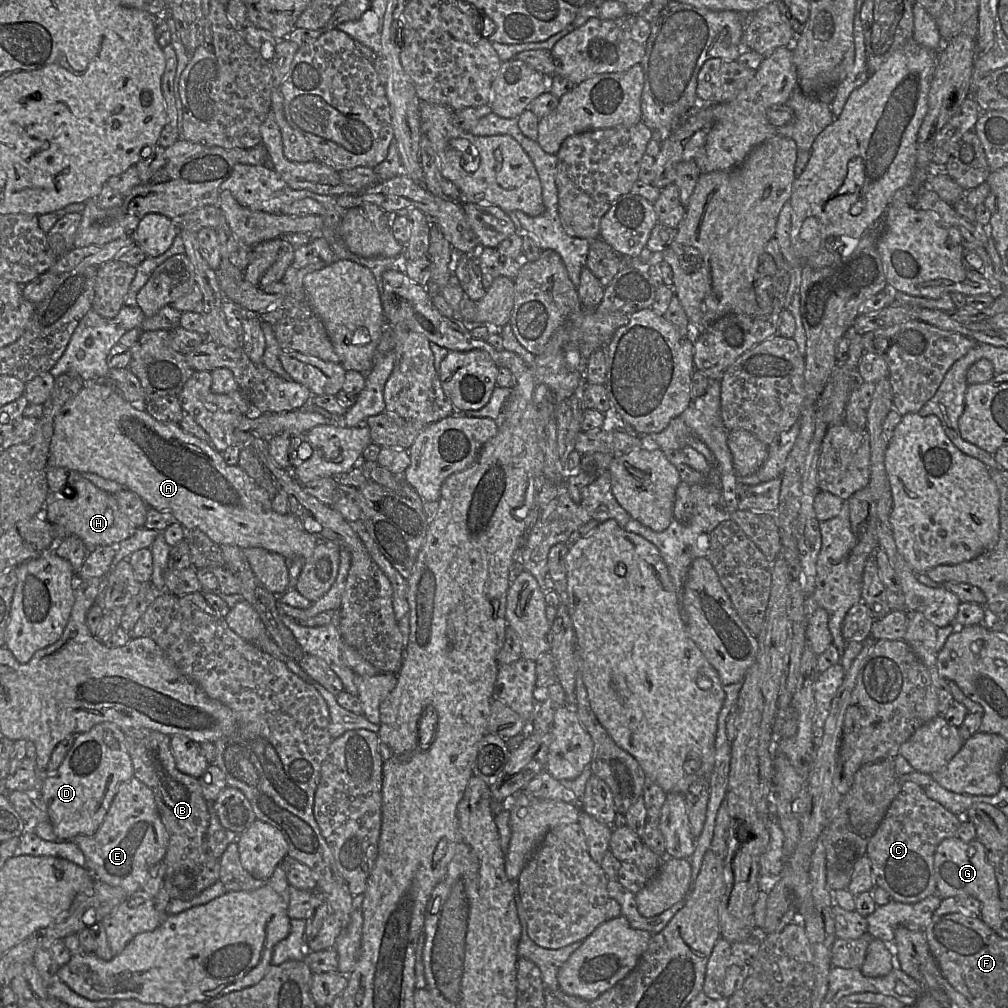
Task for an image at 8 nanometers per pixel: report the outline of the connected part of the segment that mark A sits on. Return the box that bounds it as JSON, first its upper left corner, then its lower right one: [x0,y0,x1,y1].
[47,376,320,559]

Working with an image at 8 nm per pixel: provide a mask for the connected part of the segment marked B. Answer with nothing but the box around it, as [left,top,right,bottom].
[123,728,220,901]

